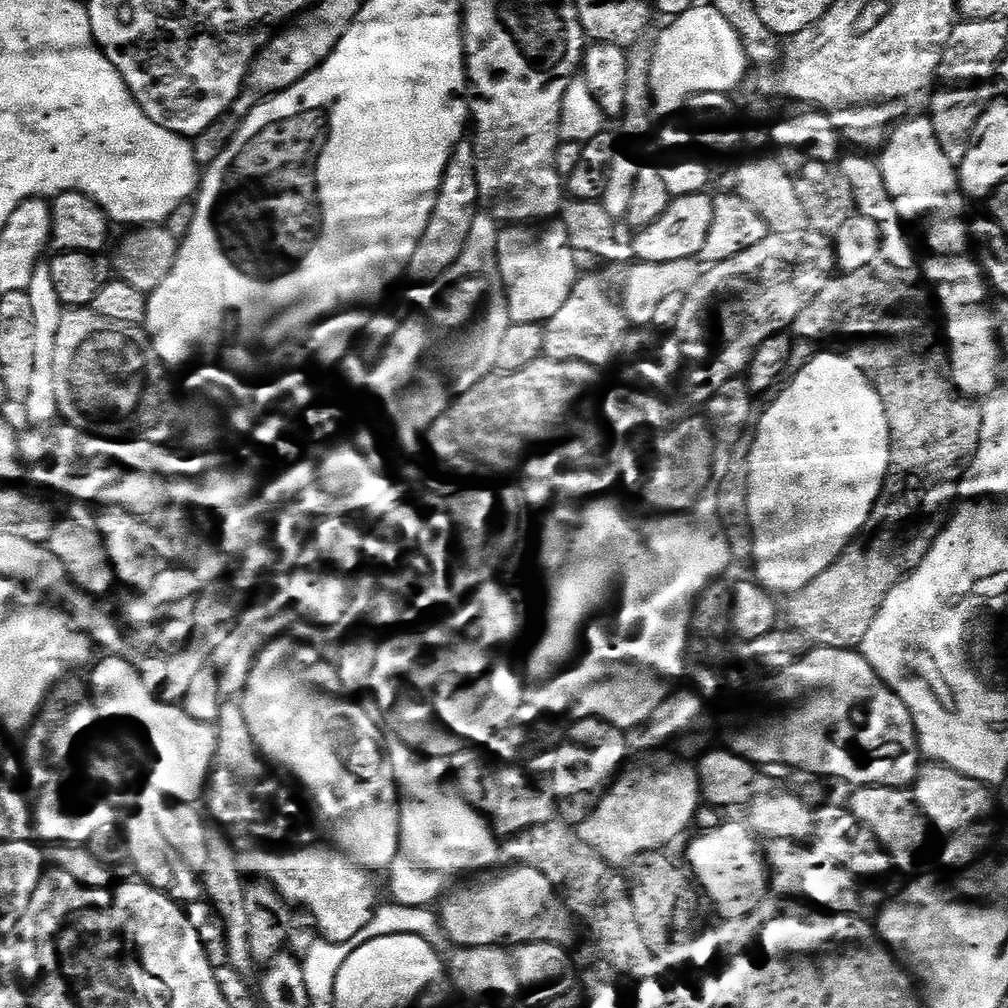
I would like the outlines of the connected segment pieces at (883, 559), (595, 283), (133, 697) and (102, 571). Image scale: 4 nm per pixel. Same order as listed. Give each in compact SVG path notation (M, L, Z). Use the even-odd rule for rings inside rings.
M883 258L870 266L862 266L862 270L840 272L822 286L818 298L798 314L790 329L797 341L809 340L816 344L819 340L832 340L837 336L844 343L843 351L878 390L886 406L886 422L892 435L884 488L866 526L825 572L818 574L818 578L801 592L791 593L785 599L788 601L782 604L783 611L784 608L788 611L787 623L799 632L805 632L813 645L822 648L859 649L862 638L866 638L866 630L870 630L870 622L874 622L874 614L878 614L882 602L886 602L886 594L920 565L932 543L940 537L940 531L948 523L957 503L958 485L980 445L984 409L975 399L956 391L950 375L950 356L941 329L936 329L938 312L931 293L923 283L915 284L912 278L909 273L898 270L898 266L887 264Z
M581 275L576 285L570 290L570 298L543 325L544 330L544 356L550 360L577 360L594 365L601 370L607 369L607 364L612 364L620 356L620 343L628 336L630 325L628 315L624 313L624 305L615 295L608 293L608 284L600 276Z
M108 654L91 667L88 685L92 702L103 723L120 726L146 774L147 784L161 797L197 803L203 797L217 754L215 725L198 722L181 705L168 704L143 685L133 661Z
M72 502L69 505L53 523L46 546L60 559L69 581L79 591L89 598L104 596L112 587L117 587L118 581L112 559L106 550L106 542L102 538L102 530L98 530L96 512L84 502Z

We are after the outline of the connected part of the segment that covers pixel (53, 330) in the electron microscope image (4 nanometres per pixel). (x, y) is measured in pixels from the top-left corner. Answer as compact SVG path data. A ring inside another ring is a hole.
M47 262L36 265L27 294L30 307L34 309L34 375L30 381L30 394L26 394L22 408L32 423L29 425L48 426L58 416L58 397L54 391L54 338L58 338L58 326L62 322L66 306L58 298L58 289L50 278L50 266Z

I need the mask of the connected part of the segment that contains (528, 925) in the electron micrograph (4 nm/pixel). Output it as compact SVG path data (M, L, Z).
M508 867L512 868L498 873L496 877L488 876L477 884L453 887L439 901L438 915L445 937L453 940L456 948L495 948L534 942L571 945L574 916L570 908L568 912L564 905L565 897L556 885L533 868Z

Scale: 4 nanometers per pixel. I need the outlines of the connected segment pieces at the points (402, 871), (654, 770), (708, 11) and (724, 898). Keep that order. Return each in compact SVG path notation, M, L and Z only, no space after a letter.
M395 738L387 741L386 753L393 764L396 787L400 794L400 847L390 872L391 899L402 906L427 908L435 905L445 895L455 876L488 868L496 859L501 859L502 848L492 830L489 817L485 813L483 816L479 807L469 804L449 783L450 764L447 759L439 760L441 757L436 754L421 754L409 748L404 741Z
M652 750L649 756L629 759L621 767L616 779L608 785L595 810L583 822L575 825L580 843L590 846L590 850L594 850L603 863L611 864L617 870L647 852L664 852L667 844L674 843L688 827L693 827L695 812L702 805L697 765L692 762L687 764L664 751L668 750Z
M708 2L693 3L690 10L675 17L669 24L672 24L669 28L661 30L656 48L651 49L650 74L652 75L652 103L655 111L659 115L661 112L664 116L672 116L683 104L685 107L699 92L735 93L735 88L748 76L750 61L734 26L730 26L730 22L726 22L726 18L722 18L722 14L718 14L718 10L714 10Z
M736 820L729 824L728 821L721 822L714 830L696 834L688 844L688 864L699 891L708 895L721 921L746 918L746 914L769 899L770 877L766 856L761 841L747 823L740 821L739 824Z

